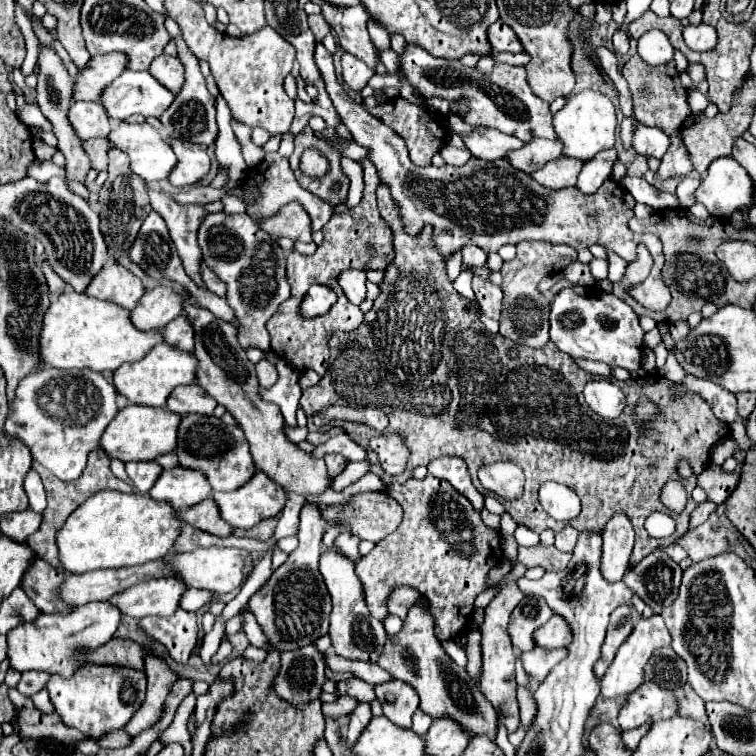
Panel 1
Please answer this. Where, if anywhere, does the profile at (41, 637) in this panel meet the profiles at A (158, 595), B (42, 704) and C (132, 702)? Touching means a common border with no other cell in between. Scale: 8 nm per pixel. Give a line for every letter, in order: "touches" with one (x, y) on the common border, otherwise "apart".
A: touches (116, 606)
B: apart
C: touches (71, 676)

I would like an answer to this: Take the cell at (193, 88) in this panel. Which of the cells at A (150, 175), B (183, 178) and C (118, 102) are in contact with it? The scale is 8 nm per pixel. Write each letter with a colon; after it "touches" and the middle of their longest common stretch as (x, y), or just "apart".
A: touches (163, 134)
B: touches (198, 144)
C: touches (168, 107)

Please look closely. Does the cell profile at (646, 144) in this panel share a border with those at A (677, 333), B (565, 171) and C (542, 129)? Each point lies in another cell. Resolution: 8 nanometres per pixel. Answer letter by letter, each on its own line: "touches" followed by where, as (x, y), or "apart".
A: apart
B: apart
C: apart

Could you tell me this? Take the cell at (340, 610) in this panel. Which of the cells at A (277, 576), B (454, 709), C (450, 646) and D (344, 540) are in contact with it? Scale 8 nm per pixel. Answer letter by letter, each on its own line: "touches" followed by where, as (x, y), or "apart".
A: touches (326, 589)
B: touches (381, 648)
C: apart
D: touches (343, 554)

